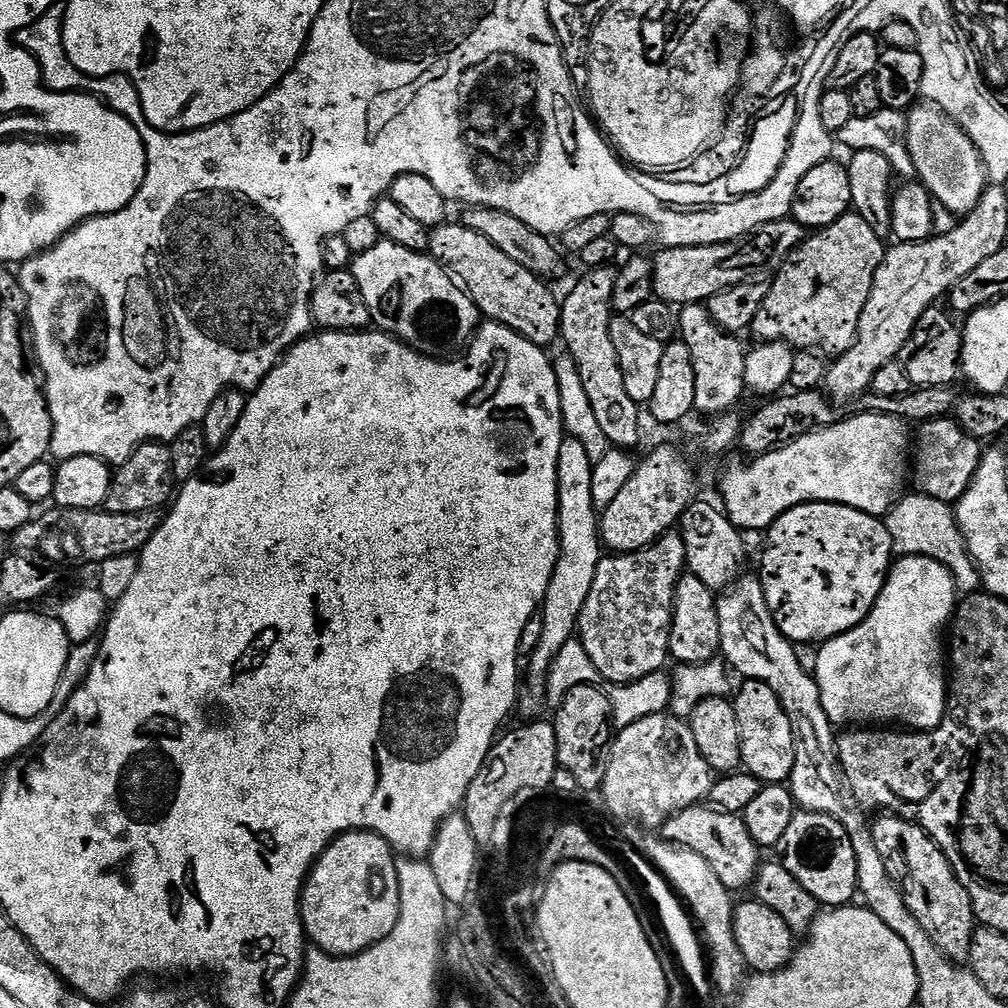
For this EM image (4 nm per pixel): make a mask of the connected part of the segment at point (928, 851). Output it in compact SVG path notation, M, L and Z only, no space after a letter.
M880 814L870 831L882 854L886 874L900 887L902 898L914 914L918 926L930 934L930 942L942 950L942 954L953 962L967 961L972 945L972 934L978 921L972 911L970 894L958 882L946 854L935 842L929 832L917 824L915 819L903 820L900 814Z

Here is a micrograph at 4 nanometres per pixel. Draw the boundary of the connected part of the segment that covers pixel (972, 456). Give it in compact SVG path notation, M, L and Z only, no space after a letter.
M928 422L923 425L924 433L914 444L914 484L922 490L923 495L933 496L943 504L952 506L959 497L966 494L972 484L977 470L980 469L982 455L981 441L974 440L966 432L957 430L948 422Z

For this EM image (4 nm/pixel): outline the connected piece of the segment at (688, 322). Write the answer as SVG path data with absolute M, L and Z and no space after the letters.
M685 304L678 312L678 336L690 349L694 362L694 409L697 413L719 418L731 413L732 408L746 396L746 348L731 332L724 332L710 318L704 304Z

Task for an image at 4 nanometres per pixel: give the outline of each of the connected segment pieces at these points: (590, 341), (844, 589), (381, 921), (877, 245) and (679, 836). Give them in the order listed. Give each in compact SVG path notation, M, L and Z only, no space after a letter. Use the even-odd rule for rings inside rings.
M606 304L595 305L594 312L600 316L568 316L561 315L559 339L564 340L563 351L574 360L578 375L582 378L583 389L590 398L591 409L602 426L602 431L609 445L616 450L632 450L640 440L641 405L630 398L626 390L626 378L622 378L622 366L610 342L610 326L613 317ZM604 315L608 316L604 316Z
M799 504L794 506L788 512L780 515L771 528L767 529L768 545L764 548L764 569L758 572L758 578L764 583L764 593L770 614L778 626L778 630L786 639L791 640L797 646L803 644L819 645L826 640L832 640L836 636L841 636L844 632L856 628L865 618L868 617L868 611L876 604L877 598L880 597L880 591L888 580L889 571L894 563L894 549L892 539L888 533L888 525L883 519L871 516L865 512L854 510L845 504Z
M345 832L343 836L337 836L335 840L329 844L328 848L316 865L312 867L312 871L308 873L307 880L304 881L304 891L300 897L300 919L304 922L304 930L309 941L312 940L317 949L321 952L329 952L331 956L354 956L357 952L365 952L368 948L373 948L376 943L392 933L394 926L400 917L400 887L398 886L398 870L396 869L397 857L394 855L394 848L389 841L382 839L379 832Z
M855 214L838 218L838 222L828 228L813 231L772 277L766 302L762 302L762 310L758 310L758 318L754 318L752 323L751 335L756 335L757 341L766 344L786 344L793 350L811 350L828 358L844 355L856 340L858 322L862 318L862 310L866 310L866 302L874 286L874 274L878 274L885 251L885 241L874 234L866 218Z
M711 806L687 808L671 816L664 824L662 836L669 844L679 844L681 848L694 850L694 854L702 854L702 858L710 862L710 870L714 870L730 890L744 888L747 884L749 887L762 863L761 849L756 847L754 838L750 838L743 819L739 815L718 812Z

